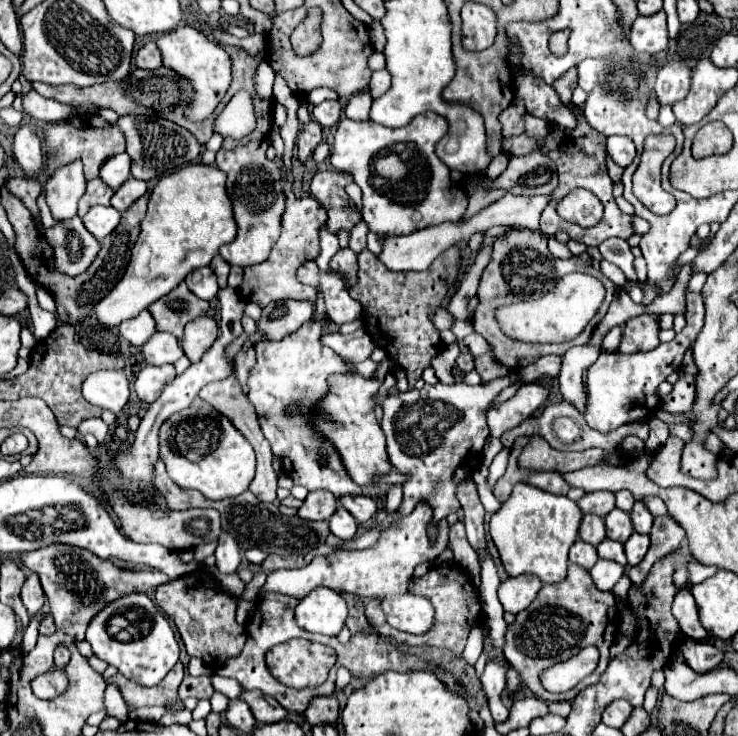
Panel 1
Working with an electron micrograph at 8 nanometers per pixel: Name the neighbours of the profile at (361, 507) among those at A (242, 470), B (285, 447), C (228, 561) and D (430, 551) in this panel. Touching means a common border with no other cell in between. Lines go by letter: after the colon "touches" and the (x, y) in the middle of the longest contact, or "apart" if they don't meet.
A: apart
B: touches (350, 494)
C: apart
D: apart

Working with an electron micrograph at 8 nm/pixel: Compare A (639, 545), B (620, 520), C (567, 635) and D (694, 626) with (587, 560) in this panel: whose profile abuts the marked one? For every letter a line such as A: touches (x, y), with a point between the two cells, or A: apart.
A: apart
B: apart
C: touches (579, 565)
D: apart

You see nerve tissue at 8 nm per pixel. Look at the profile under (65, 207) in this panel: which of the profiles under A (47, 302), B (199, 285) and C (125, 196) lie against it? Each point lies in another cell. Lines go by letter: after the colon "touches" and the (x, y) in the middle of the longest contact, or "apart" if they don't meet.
A: apart
B: apart
C: apart

